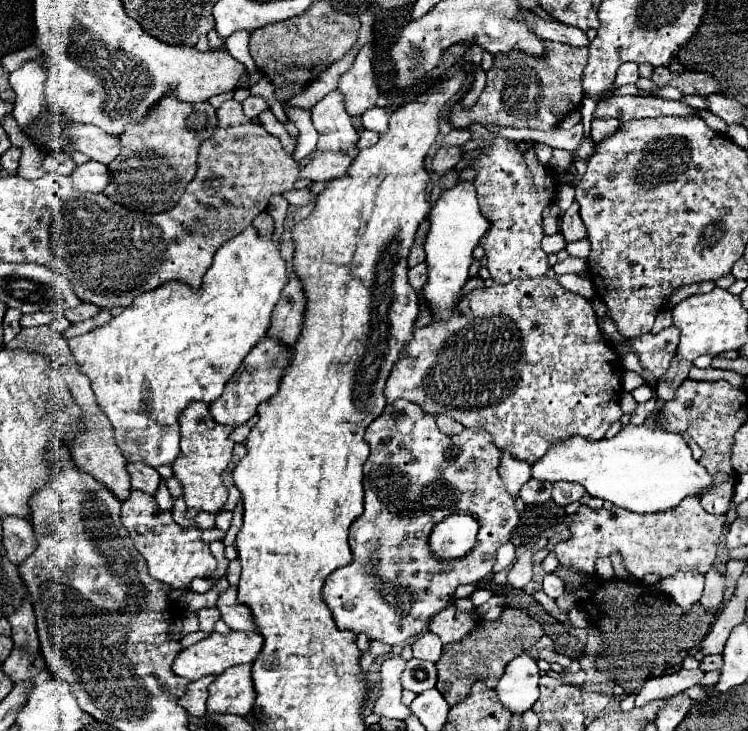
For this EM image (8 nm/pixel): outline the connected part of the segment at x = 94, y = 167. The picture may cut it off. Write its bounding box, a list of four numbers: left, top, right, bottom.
[72,162,110,194]

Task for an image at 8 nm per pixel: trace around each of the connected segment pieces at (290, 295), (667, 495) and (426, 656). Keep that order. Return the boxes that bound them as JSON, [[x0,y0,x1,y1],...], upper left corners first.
[[266,276,306,348],[532,424,712,514],[412,632,442,662]]

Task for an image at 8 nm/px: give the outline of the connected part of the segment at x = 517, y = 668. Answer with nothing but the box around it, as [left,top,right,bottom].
[496,654,540,712]

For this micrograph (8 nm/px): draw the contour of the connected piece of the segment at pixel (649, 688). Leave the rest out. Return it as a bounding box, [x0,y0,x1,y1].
[636,670,704,706]

